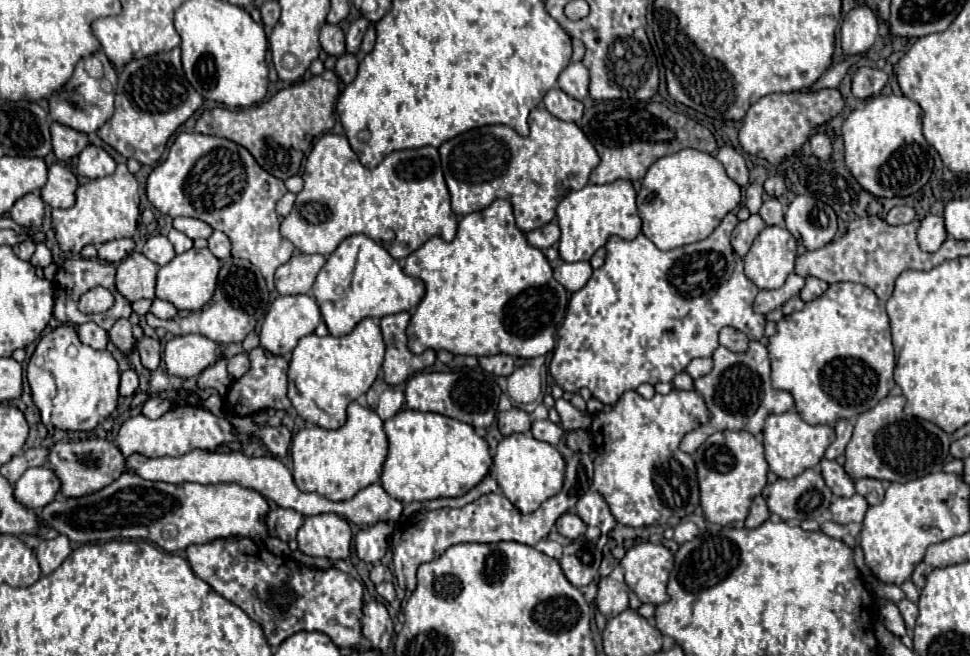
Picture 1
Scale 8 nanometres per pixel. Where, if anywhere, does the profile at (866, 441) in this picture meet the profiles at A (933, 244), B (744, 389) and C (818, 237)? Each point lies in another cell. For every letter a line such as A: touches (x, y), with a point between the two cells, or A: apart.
A: apart
B: apart
C: apart

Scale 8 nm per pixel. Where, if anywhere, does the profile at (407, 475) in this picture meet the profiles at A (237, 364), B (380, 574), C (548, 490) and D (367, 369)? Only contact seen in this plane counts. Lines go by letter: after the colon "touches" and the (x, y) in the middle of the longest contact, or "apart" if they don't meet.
A: apart
B: apart
C: touches (492, 464)
D: apart

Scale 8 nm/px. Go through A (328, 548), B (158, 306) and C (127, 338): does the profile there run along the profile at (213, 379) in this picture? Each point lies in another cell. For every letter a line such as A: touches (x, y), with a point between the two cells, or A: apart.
A: apart
B: apart
C: apart

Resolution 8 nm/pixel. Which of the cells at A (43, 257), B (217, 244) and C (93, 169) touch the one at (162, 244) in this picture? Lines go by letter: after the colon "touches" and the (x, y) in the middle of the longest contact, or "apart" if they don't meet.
A: apart
B: apart
C: apart

